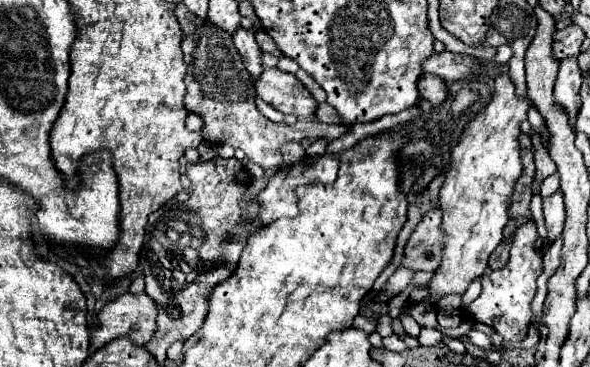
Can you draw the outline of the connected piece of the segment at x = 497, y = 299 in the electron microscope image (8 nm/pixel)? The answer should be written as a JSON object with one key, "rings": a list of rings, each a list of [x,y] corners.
{"rings":[[[527,221],[517,229],[511,245],[511,259],[501,271],[485,271],[481,277],[481,295],[469,305],[469,315],[493,327],[505,341],[523,341],[531,319],[531,301],[535,297],[535,279],[541,275],[541,257],[535,253],[533,243],[537,239],[535,221]]]}

